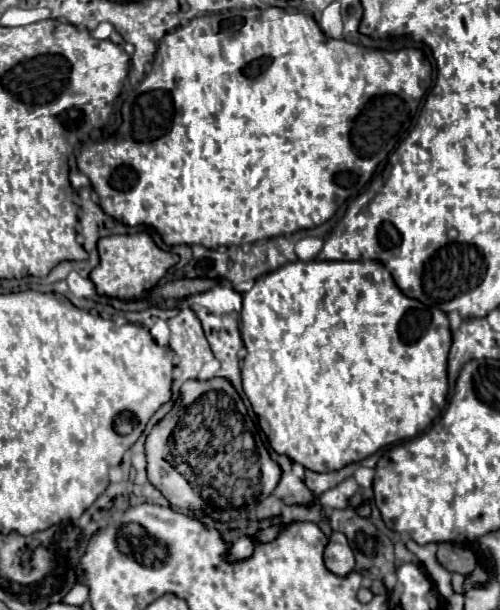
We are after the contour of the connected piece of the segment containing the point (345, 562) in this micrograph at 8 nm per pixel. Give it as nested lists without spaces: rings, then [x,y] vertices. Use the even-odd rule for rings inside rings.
[[[332,533],[324,551],[326,567],[336,575],[348,575],[354,569],[354,553],[344,533]]]

